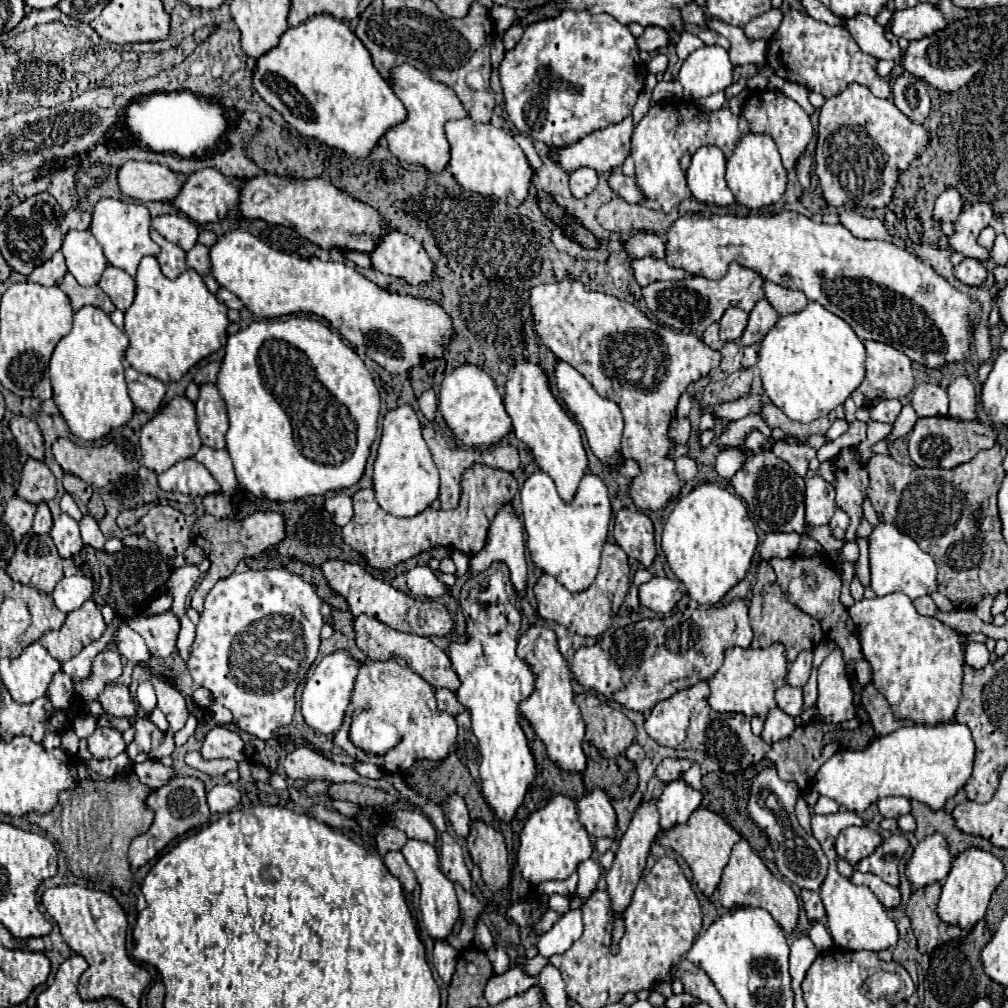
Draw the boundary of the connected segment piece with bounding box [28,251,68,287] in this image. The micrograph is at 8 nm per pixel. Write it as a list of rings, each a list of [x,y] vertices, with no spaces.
[[[56,251],[44,265],[36,267],[36,271],[32,271],[32,275],[28,275],[30,281],[40,283],[40,285],[60,285],[64,275],[66,275],[66,263],[64,263],[64,255],[62,251]]]

